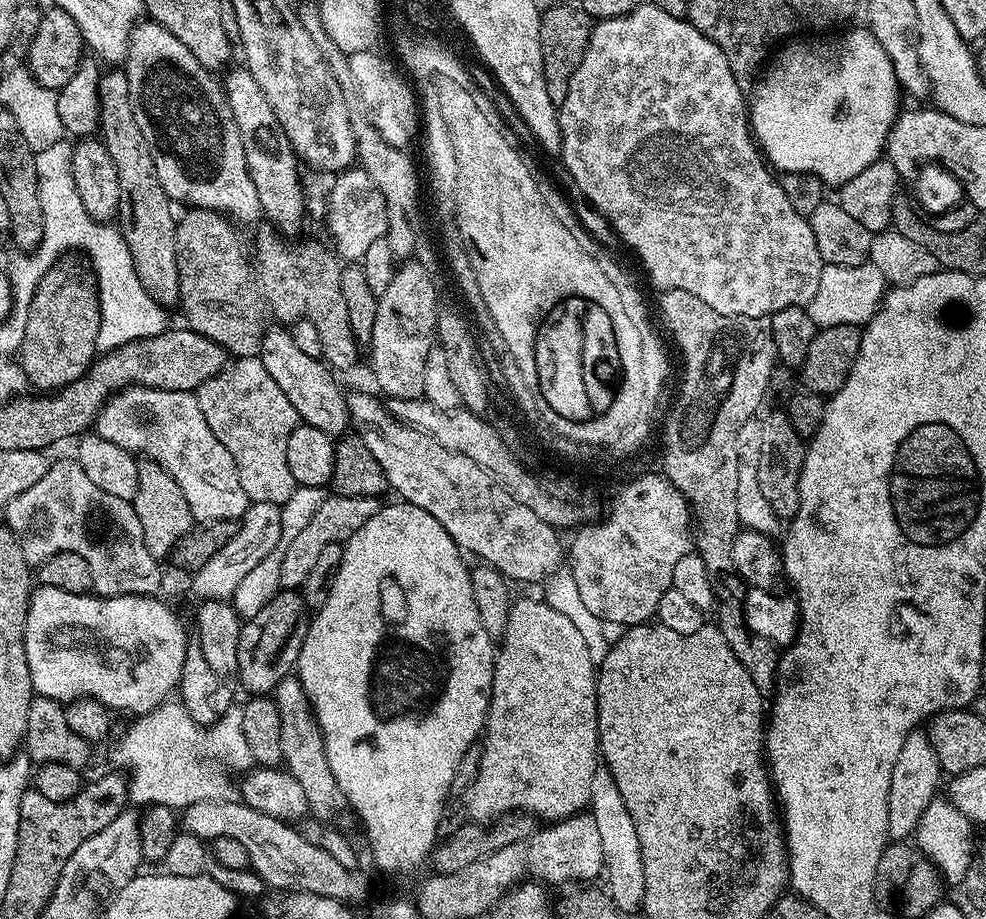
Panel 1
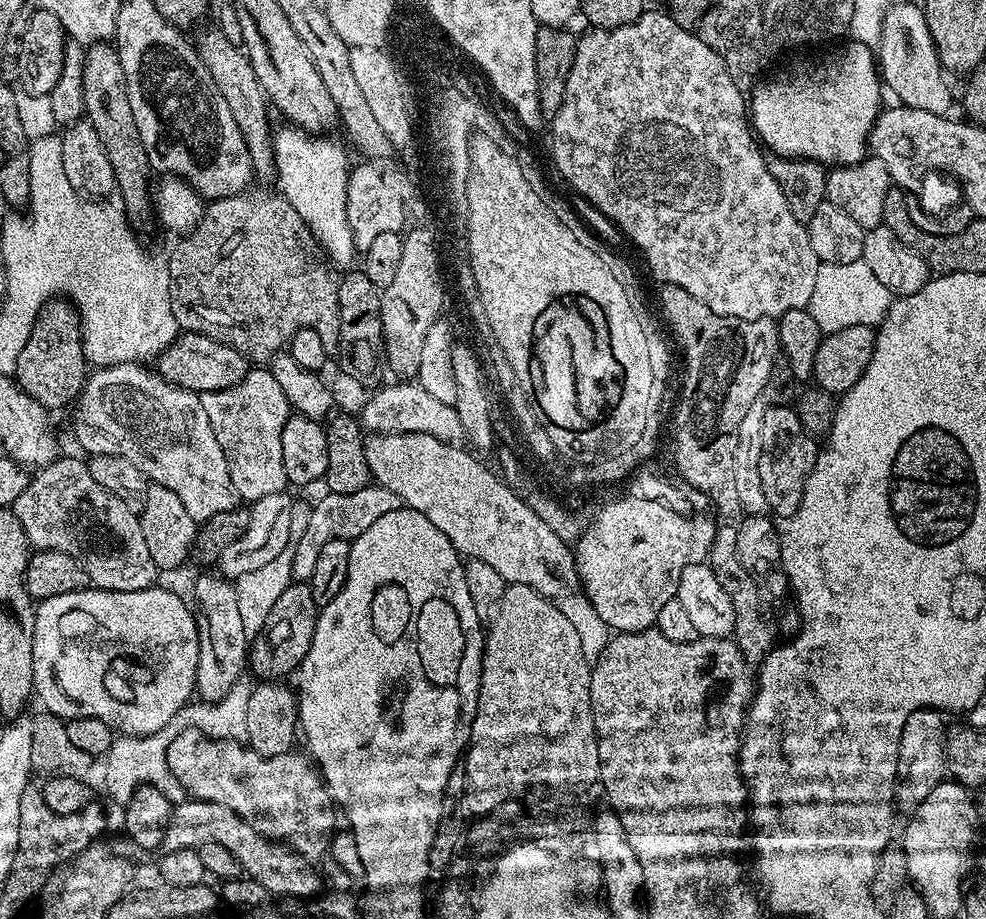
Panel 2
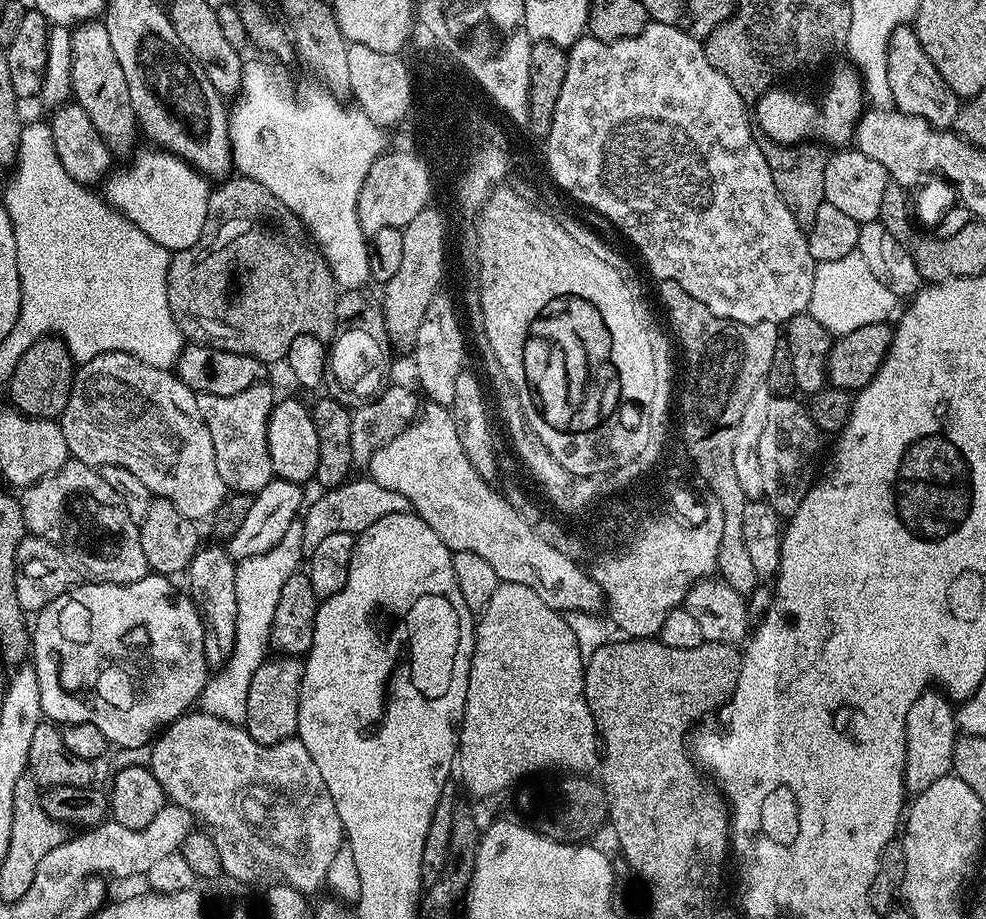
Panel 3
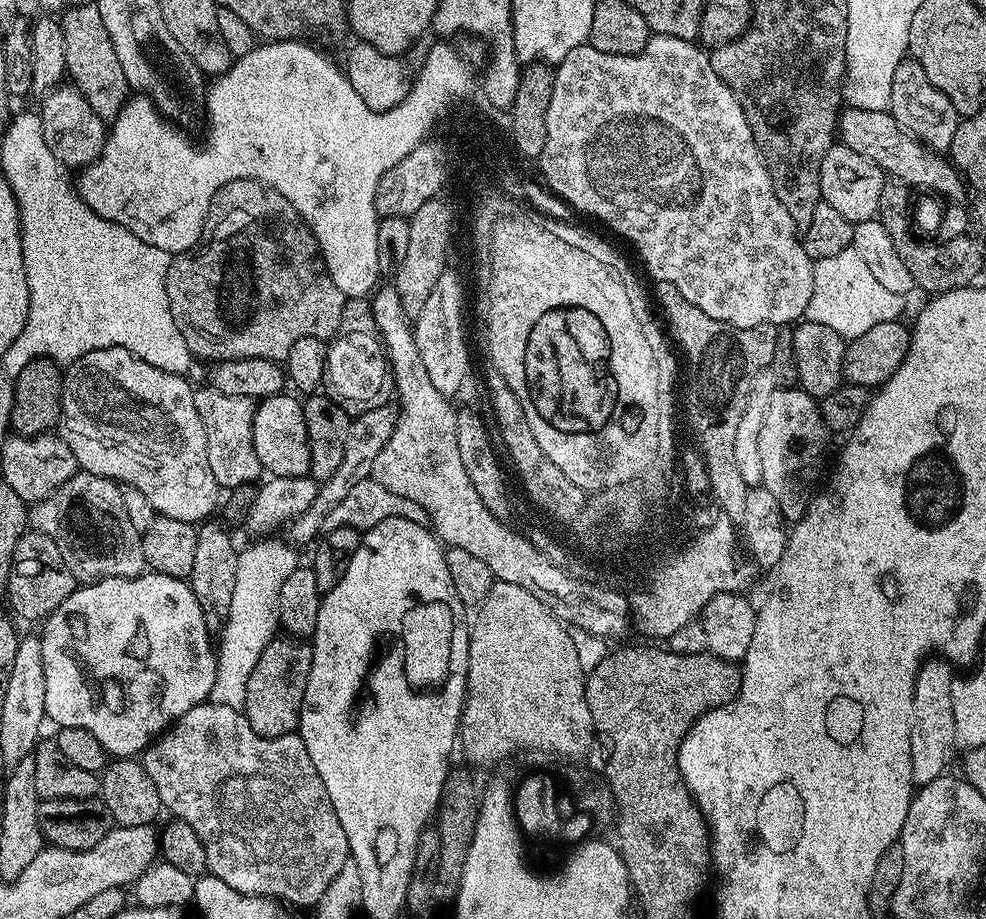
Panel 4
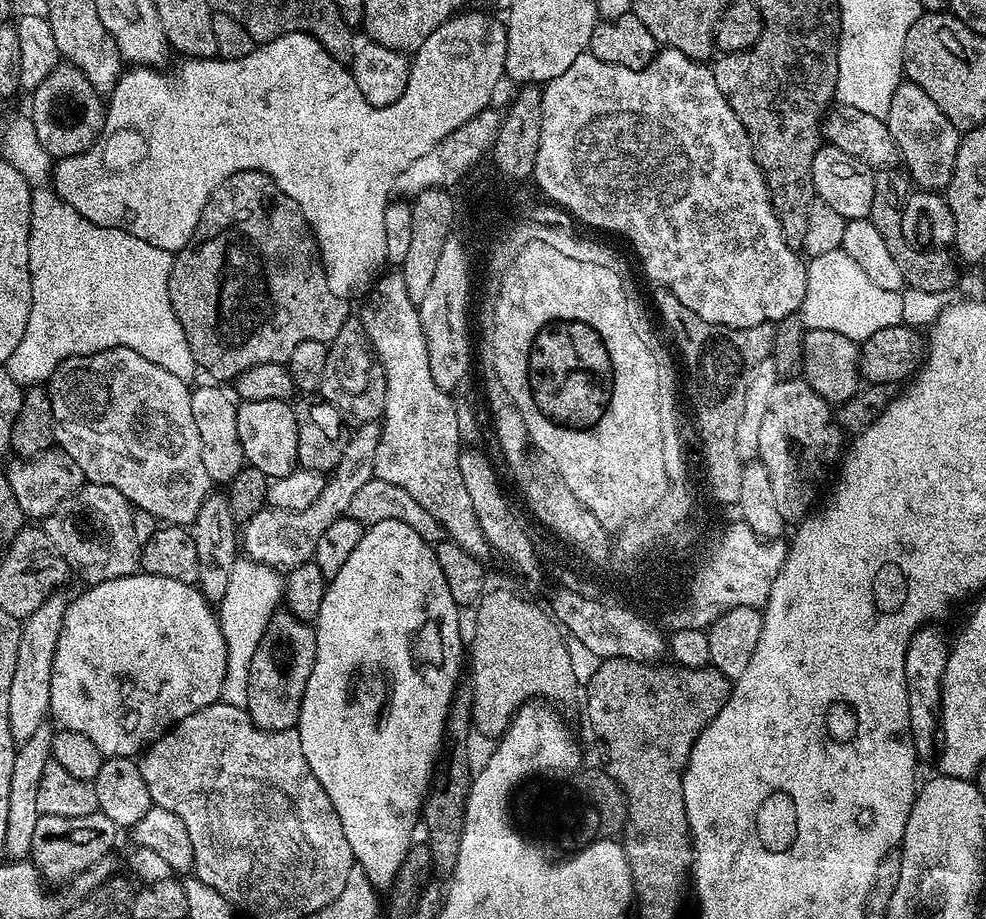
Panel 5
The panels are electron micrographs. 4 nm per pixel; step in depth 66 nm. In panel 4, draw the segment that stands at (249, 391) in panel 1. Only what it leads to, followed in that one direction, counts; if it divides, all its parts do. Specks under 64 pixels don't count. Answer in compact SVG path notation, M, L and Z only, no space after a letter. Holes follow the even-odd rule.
M211 385L194 390L194 406L202 419L206 430L206 452L210 470L221 489L231 490L240 485L255 483L263 475L263 468L258 461L252 442L253 414L255 401L245 396L224 395L213 390Z

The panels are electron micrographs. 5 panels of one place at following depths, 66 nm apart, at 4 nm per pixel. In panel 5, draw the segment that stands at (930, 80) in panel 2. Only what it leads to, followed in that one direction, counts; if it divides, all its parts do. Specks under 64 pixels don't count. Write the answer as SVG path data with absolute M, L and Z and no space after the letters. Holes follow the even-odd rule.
M905 79L898 90L894 90L894 98L890 98L886 123L896 144L899 159L902 164L904 160L903 167L910 173L911 183L921 184L924 188L947 189L962 133L952 125L950 118L946 118L946 114L942 114L938 102L934 102L934 98L930 98L922 86Z

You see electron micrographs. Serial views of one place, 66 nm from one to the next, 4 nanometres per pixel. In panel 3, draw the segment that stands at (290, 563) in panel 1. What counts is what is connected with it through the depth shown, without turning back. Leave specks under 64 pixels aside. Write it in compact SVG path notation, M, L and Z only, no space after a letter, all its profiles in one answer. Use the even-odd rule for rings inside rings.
M352 478L339 484L337 488L321 491L319 493L321 496L312 505L311 503L307 505L302 516L304 525L302 538L305 549L316 548L318 542L323 542L330 534L365 532L370 526L374 526L374 522L378 522L378 518L386 518L386 514L412 511L410 502L406 502L402 494L394 494L394 490L386 490L386 486L378 486L378 482L374 482L371 478L363 479Z

